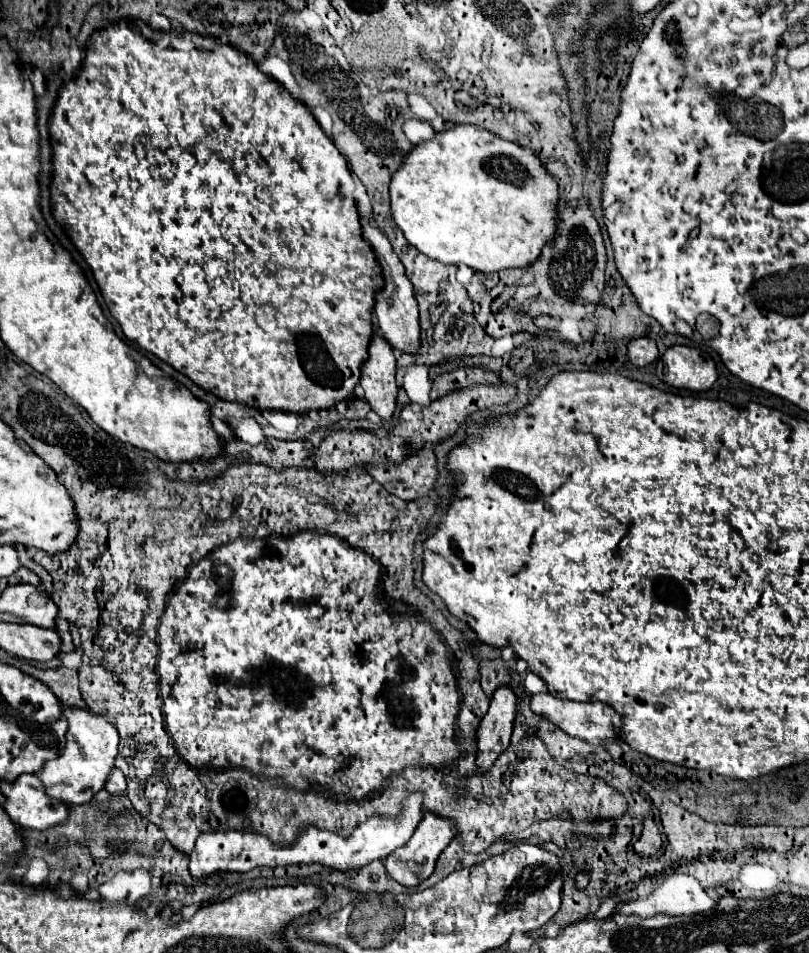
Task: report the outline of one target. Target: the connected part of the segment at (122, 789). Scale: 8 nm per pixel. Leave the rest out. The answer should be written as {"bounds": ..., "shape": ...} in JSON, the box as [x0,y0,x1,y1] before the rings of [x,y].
{"bounds":[106,767,126,795],"shape":[[[114,767],[114,771],[110,771],[110,779],[106,779],[106,791],[118,795],[118,793],[126,793],[126,779],[122,775],[122,771],[118,767]]]}

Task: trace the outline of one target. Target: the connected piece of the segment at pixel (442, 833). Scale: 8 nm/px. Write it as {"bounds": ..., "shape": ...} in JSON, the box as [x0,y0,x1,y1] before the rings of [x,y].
{"bounds":[384,811,458,887],"shape":[[[426,811],[424,817],[422,817],[422,823],[416,827],[412,839],[404,847],[394,851],[394,855],[388,855],[388,859],[384,861],[386,871],[390,873],[392,879],[396,879],[404,887],[420,885],[424,879],[428,879],[432,875],[438,855],[448,847],[448,843],[456,837],[456,833],[458,831],[456,831],[456,827],[454,827],[454,823],[450,819],[440,817],[438,813],[428,813]]]}

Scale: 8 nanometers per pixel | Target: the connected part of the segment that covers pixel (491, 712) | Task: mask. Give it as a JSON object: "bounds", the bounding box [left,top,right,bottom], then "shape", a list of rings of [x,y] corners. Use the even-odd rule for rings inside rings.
{"bounds":[476,687,516,775],"shape":[[[500,687],[492,701],[486,717],[480,721],[476,731],[476,771],[482,775],[492,767],[502,751],[510,745],[512,721],[516,717],[516,697],[510,687]]]}

